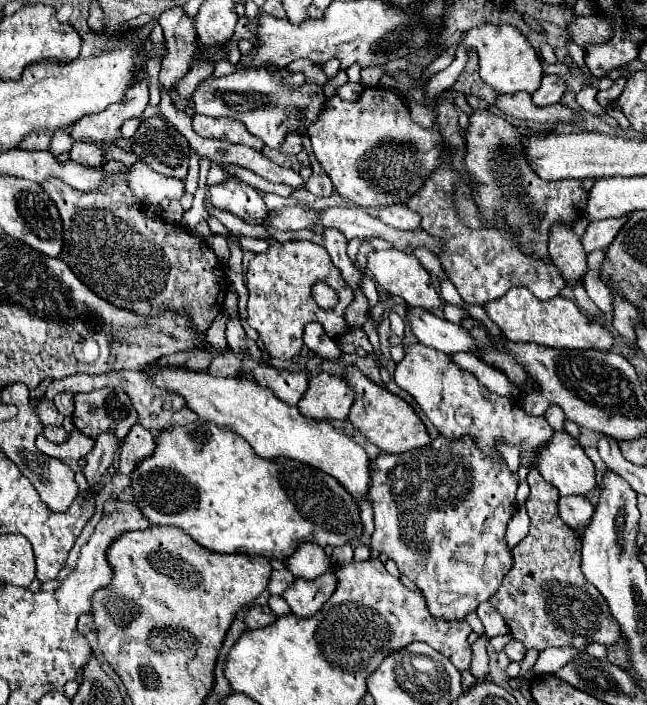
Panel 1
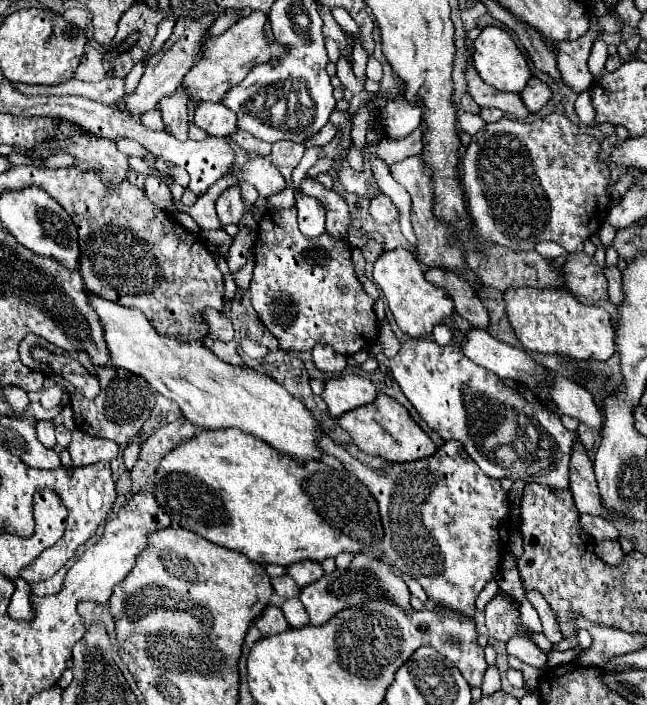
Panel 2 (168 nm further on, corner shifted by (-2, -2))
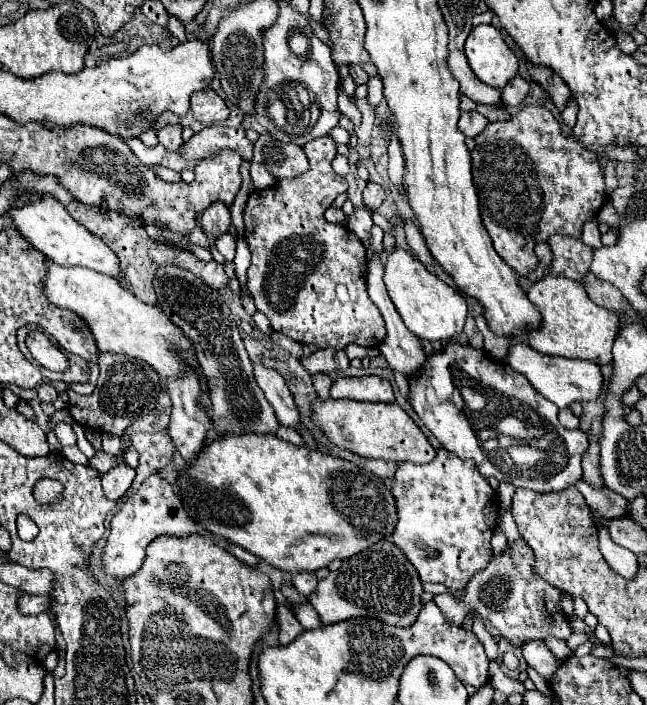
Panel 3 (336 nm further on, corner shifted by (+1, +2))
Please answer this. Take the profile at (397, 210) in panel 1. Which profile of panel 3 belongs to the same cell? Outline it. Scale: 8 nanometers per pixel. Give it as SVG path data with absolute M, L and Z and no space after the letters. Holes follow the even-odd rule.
M368 182L366 188L364 188L364 204L370 208L370 210L376 210L382 206L384 202L384 188L376 182Z

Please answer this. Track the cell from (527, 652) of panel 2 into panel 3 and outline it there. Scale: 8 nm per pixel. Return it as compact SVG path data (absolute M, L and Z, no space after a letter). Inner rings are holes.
M526 642L522 646L522 652L526 662L546 680L556 674L556 668L560 668L560 664L564 664L564 660L558 660L544 642Z

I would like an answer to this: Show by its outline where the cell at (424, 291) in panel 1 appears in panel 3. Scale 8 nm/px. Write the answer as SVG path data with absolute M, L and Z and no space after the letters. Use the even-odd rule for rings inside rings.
M396 248L388 256L384 284L406 328L414 332L418 338L434 342L434 340L454 340L456 336L462 334L468 314L464 296L446 282L442 282L436 274L428 272L424 264L418 258L414 258L408 250Z

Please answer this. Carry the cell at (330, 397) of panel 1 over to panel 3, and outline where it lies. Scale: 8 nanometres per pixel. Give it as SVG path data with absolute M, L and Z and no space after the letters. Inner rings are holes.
M380 376L338 378L330 390L332 398L352 398L360 402L394 402L394 392L388 380Z

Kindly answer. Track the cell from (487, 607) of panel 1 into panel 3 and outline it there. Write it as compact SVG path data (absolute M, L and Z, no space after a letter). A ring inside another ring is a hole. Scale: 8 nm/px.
M518 538L514 542L508 540L508 548L492 556L484 572L472 576L464 602L476 616L488 620L512 646L520 646L524 640L544 640L548 636L566 640L572 634L572 626L560 608L562 596L556 586L534 576L534 552L524 538Z

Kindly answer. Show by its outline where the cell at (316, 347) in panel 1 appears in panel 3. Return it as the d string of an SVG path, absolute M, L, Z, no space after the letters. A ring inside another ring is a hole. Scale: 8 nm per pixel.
M334 348L318 349L308 358L302 358L300 364L314 374L330 374L330 372L344 371L350 367L350 360L347 358L344 350Z

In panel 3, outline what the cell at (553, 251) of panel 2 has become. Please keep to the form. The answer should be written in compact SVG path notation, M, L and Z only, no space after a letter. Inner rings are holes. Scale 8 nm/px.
M596 218L584 222L582 240L584 240L584 244L588 244L588 246L592 246L592 248L600 248L600 246L602 246L602 242L600 242L600 232L598 232L598 220L596 220Z

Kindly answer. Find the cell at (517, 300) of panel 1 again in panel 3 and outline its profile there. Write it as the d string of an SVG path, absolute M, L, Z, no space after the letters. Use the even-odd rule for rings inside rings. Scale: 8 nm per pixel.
M548 274L536 284L532 284L526 294L530 302L538 306L544 322L536 332L528 334L528 344L532 348L542 354L582 358L600 366L612 362L612 344L620 332L620 318L614 312L596 306L588 298L582 282Z

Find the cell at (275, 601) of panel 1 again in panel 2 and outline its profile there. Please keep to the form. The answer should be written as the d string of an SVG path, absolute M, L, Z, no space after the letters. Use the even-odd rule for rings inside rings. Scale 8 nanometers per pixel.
M299 598L287 600L281 606L281 610L283 610L283 614L285 614L285 618L287 618L287 622L289 622L291 628L301 628L301 626L309 624L309 616L307 616L307 612L305 612L305 608L303 608L303 604L301 604Z

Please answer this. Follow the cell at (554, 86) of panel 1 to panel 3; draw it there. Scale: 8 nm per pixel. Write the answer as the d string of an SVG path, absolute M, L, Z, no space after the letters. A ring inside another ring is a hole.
M514 76L504 88L502 88L502 104L504 106L520 106L524 96L528 94L528 82L522 76Z

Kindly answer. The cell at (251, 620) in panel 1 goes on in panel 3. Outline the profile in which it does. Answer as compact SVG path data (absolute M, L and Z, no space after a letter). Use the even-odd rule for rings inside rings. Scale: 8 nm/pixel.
M278 606L276 620L278 620L278 626L280 626L280 642L282 642L282 646L290 644L296 636L300 636L304 632L302 624L296 620L294 612L288 606Z

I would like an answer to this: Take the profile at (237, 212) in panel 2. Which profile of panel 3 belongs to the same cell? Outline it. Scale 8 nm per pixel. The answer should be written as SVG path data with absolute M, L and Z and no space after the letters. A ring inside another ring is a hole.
M214 202L200 216L200 226L206 236L212 236L212 238L222 236L230 228L230 210L224 208L222 202Z

